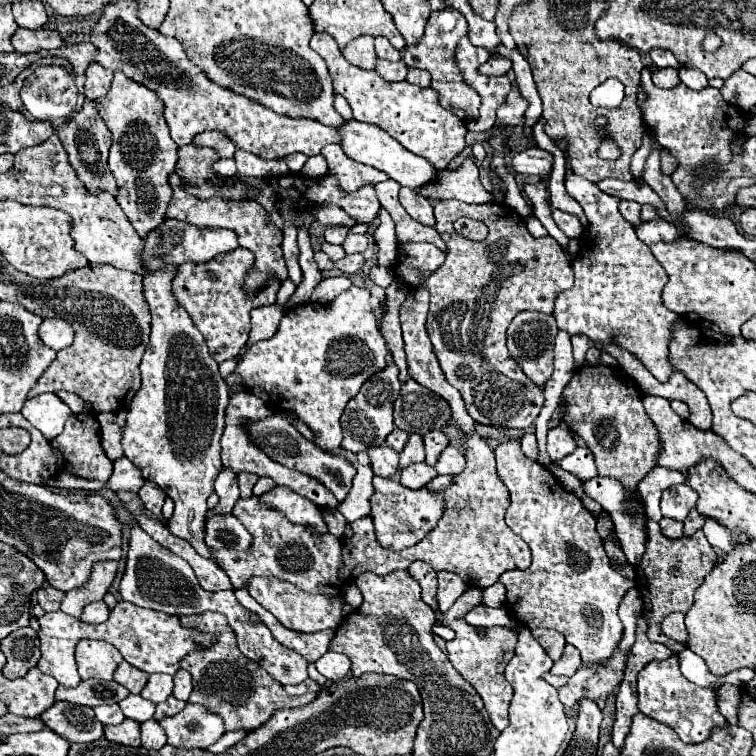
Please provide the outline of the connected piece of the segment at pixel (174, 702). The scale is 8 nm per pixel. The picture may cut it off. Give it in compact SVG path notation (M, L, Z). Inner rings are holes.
M169 696L165 702L161 702L161 704L157 704L157 712L155 712L155 720L161 720L161 718L165 718L165 716L173 716L173 714L177 714L177 712L181 712L183 708L185 708L185 704L187 702L181 702L181 700L177 700L175 696Z

